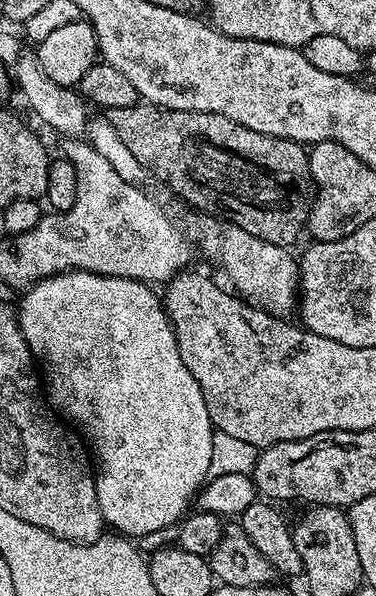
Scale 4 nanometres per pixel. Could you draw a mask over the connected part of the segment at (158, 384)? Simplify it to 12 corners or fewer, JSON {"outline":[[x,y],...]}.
{"outline":[[65,271],[18,324],[103,520],[173,528],[214,422],[159,292]]}

